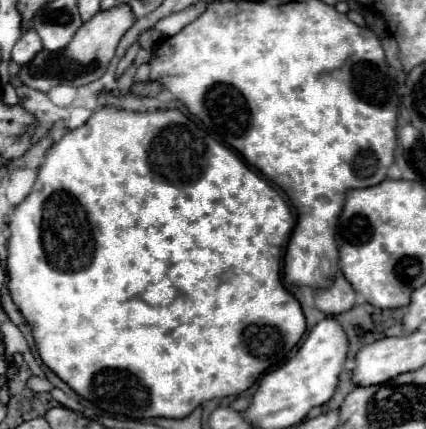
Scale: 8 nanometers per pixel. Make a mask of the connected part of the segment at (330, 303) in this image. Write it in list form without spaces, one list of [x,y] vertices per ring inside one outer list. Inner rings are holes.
[[[337,275],[329,289],[321,289],[321,293],[315,293],[317,309],[329,317],[349,311],[351,307],[355,307],[355,301],[357,301],[357,293],[349,285],[349,281],[345,281],[343,275]]]

